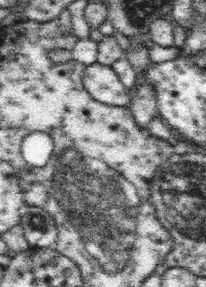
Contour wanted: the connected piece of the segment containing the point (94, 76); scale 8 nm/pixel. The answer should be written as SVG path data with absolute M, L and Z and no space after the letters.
M99 62L88 65L82 75L82 80L91 97L102 104L127 109L131 103L131 89L125 87L112 67Z

